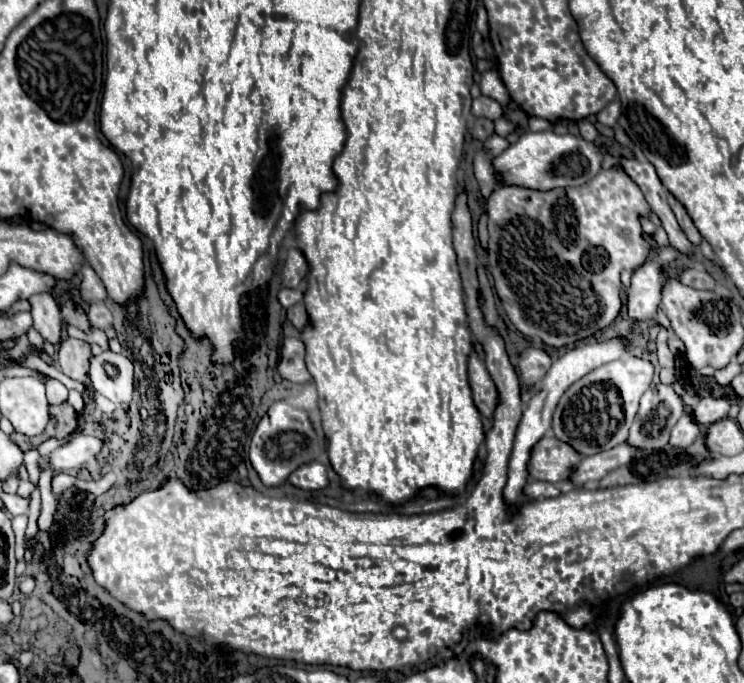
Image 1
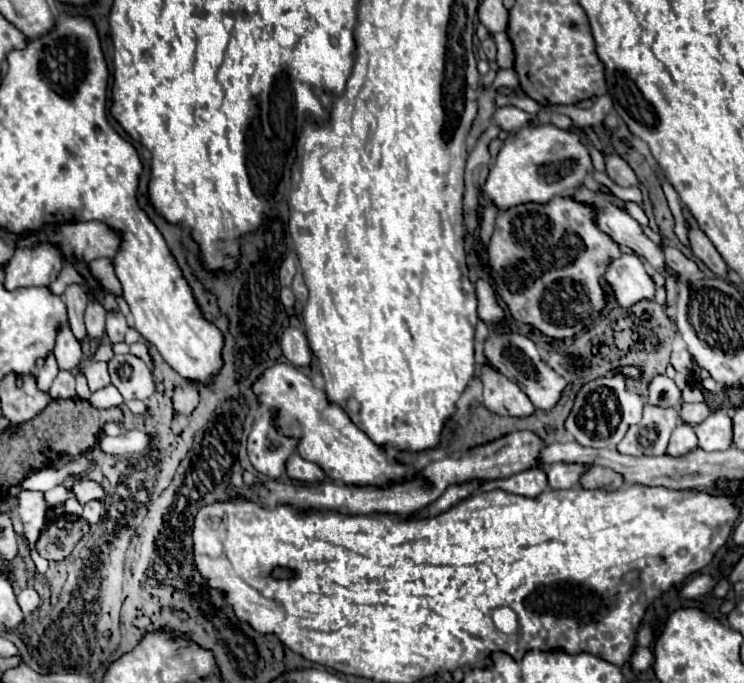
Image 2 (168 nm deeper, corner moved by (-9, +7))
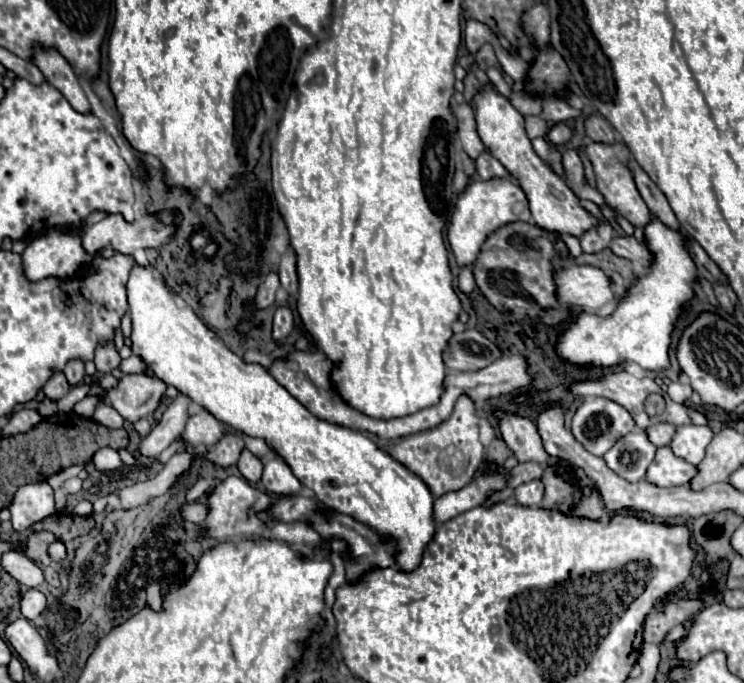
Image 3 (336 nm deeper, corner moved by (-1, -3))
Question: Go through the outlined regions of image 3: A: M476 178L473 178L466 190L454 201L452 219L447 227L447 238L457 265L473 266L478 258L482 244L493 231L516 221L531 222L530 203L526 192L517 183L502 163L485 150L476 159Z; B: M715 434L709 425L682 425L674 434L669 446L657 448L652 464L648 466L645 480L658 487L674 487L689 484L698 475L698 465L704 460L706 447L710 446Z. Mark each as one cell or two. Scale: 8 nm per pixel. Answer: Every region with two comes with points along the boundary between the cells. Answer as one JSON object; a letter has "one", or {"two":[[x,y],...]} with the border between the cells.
{"A":{"two":[[507,172],[505,175],[495,175],[484,179],[476,177]]},"B":{"two":[[669,445],[677,456],[681,456],[697,466]]}}

